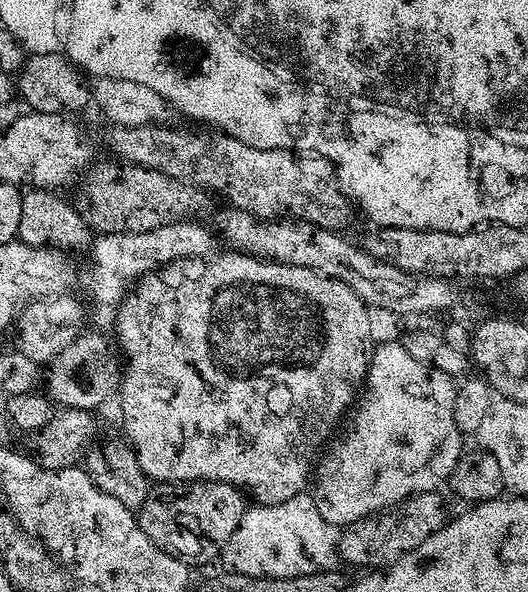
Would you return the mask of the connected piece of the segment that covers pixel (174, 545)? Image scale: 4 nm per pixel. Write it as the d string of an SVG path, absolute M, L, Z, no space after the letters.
M185 481L156 483L148 490L148 497L140 504L138 520L149 539L171 557L179 557L185 565L195 567L203 561L221 556L224 544L234 535L246 508L241 490L221 481Z

